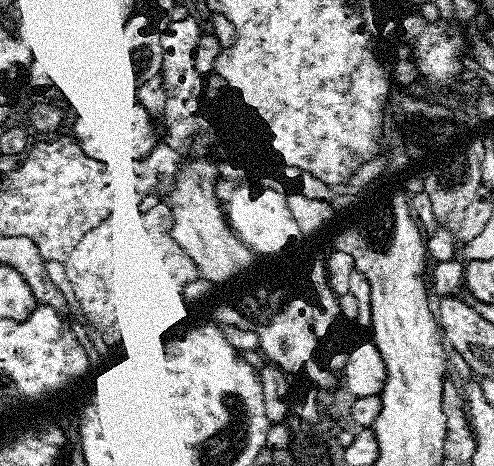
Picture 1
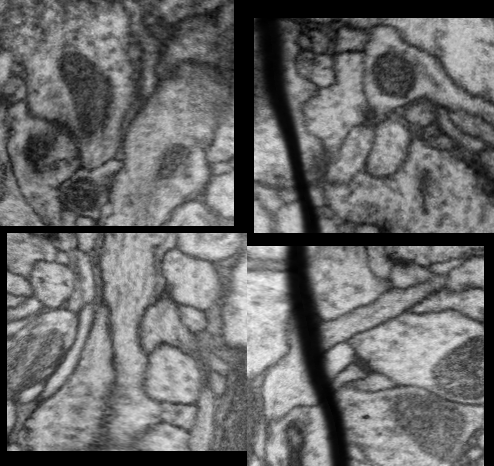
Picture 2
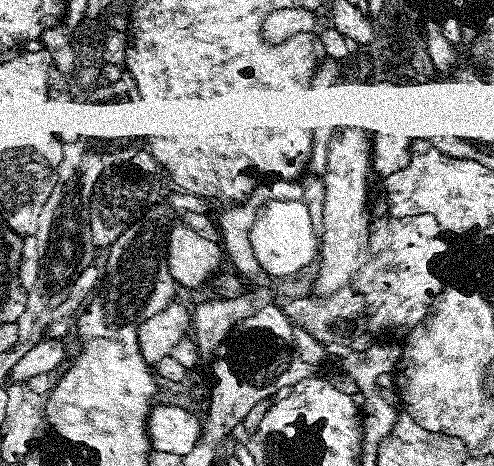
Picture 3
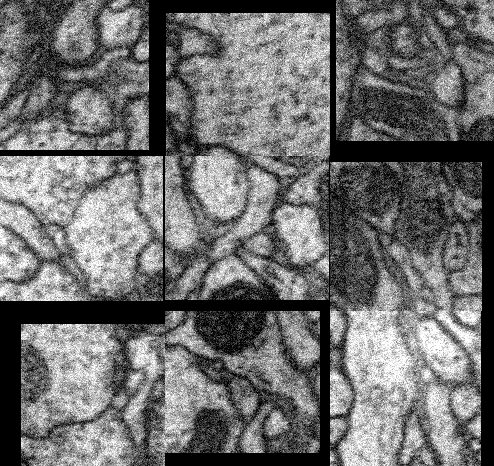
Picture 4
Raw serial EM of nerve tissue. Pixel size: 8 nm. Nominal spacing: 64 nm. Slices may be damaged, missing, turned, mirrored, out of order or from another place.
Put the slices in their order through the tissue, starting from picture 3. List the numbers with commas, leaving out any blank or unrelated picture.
3, 4, 1, 2

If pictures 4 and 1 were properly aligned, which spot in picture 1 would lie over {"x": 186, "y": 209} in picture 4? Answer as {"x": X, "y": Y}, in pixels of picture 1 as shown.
{"x": 232, "y": 240}

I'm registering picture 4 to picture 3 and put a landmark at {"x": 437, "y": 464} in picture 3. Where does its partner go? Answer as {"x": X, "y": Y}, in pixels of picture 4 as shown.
{"x": 79, "y": 454}

